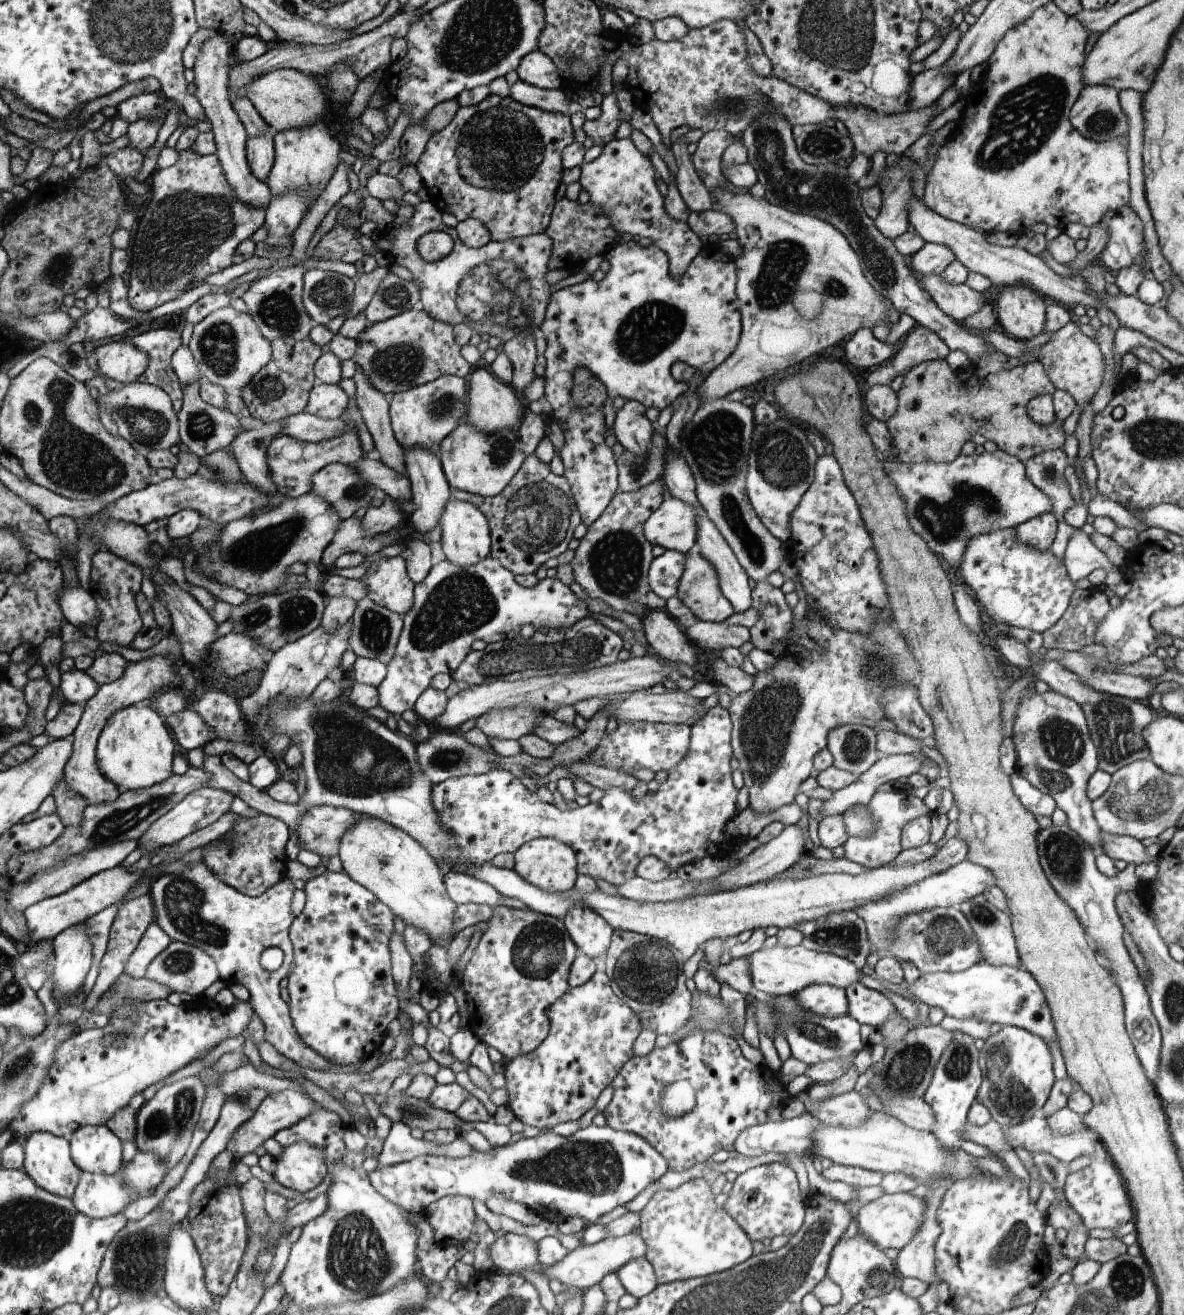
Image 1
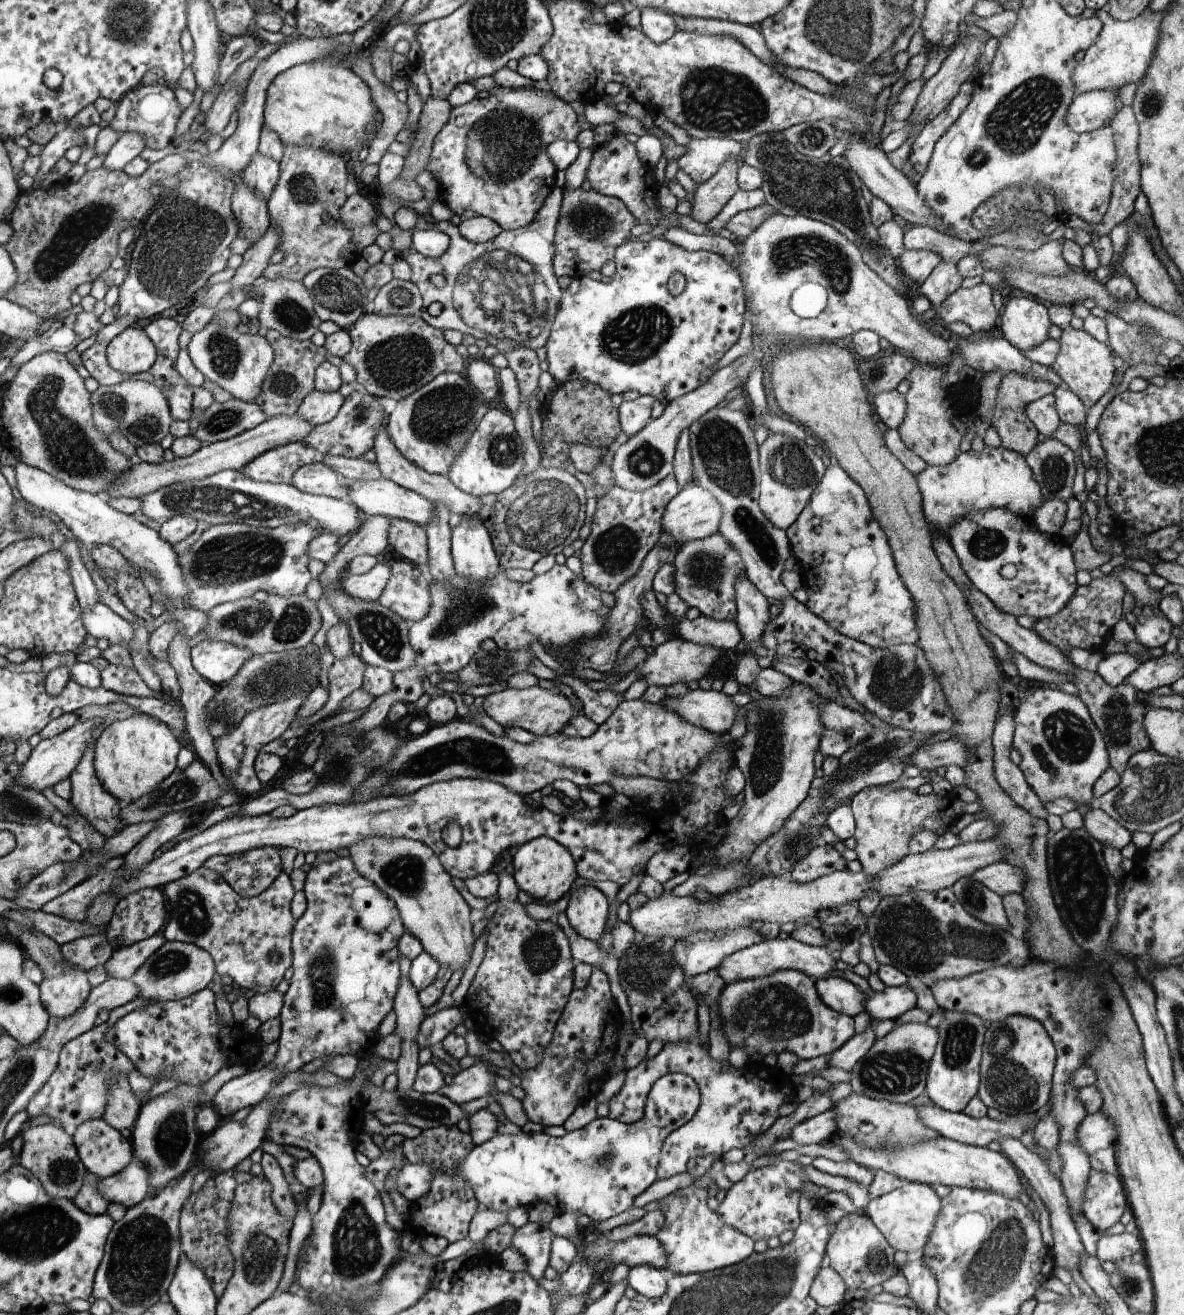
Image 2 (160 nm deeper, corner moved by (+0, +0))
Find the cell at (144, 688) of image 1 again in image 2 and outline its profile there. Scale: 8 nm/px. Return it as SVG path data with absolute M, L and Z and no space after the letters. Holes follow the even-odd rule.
M94 745L87 748L81 763L69 776L73 804L78 815L82 815L102 836L108 840L123 829L119 814L122 802L106 792L95 773L93 765Z

